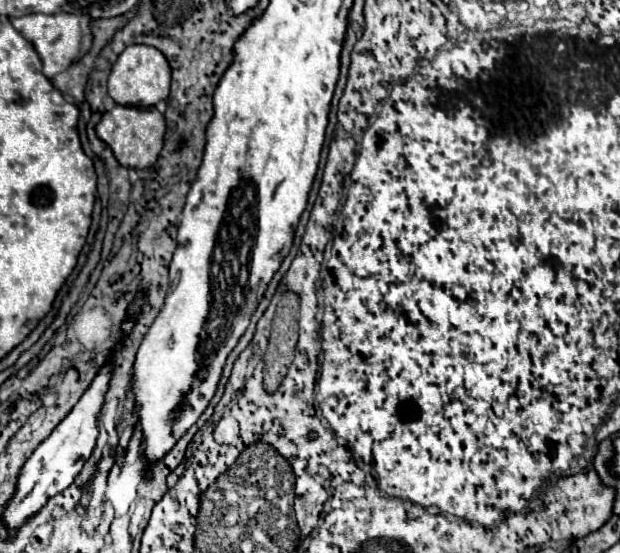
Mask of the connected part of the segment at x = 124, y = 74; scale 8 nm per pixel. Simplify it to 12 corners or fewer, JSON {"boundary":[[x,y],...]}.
{"boundary":[[131,44],[107,80],[121,106],[167,100],[171,68],[153,46]]}

